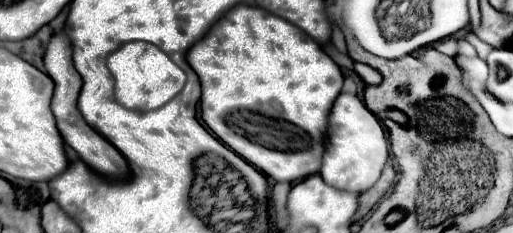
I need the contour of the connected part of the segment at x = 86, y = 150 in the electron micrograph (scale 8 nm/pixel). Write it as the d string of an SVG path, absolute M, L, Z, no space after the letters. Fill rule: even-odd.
M58 33L52 37L46 55L44 55L44 65L46 65L46 73L52 77L54 81L54 97L52 97L52 113L56 117L56 125L58 131L62 135L62 139L78 153L78 157L90 167L94 169L94 173L102 175L102 177L118 177L118 179L126 179L130 177L130 167L128 161L124 159L122 153L118 153L118 149L114 149L112 143L104 141L80 115L76 101L80 95L80 87L82 87L82 79L78 75L78 71L72 65L72 47L70 41L66 37L66 33Z

